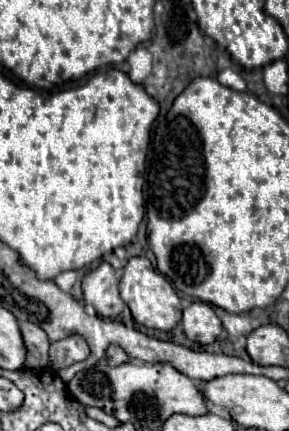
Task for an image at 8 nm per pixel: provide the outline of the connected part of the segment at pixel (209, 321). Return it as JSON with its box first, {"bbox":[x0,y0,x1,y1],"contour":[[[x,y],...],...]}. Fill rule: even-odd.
{"bbox":[183,302,221,344],"contour":[[[193,302],[183,310],[185,336],[199,344],[211,344],[221,334],[221,320],[207,302]]]}

